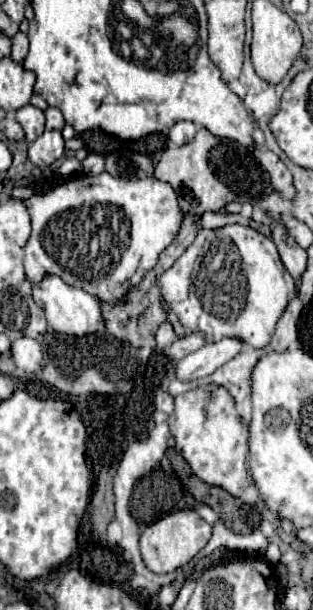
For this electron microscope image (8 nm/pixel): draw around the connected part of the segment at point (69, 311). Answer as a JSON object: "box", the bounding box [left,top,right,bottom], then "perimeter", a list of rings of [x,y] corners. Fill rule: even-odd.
{"box":[33,274,105,336],"perimeter":[[[49,274],[37,286],[33,286],[33,300],[43,308],[47,322],[55,332],[69,334],[69,336],[87,336],[87,334],[95,334],[95,332],[103,330],[103,326],[105,326],[99,300],[81,288],[73,288],[73,286],[65,284],[57,276]]]}

